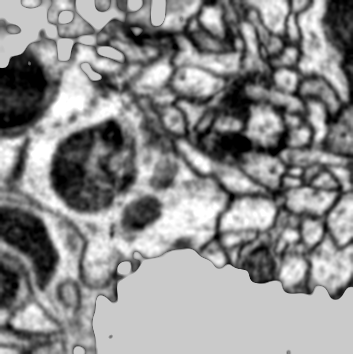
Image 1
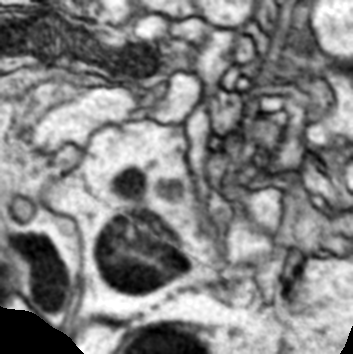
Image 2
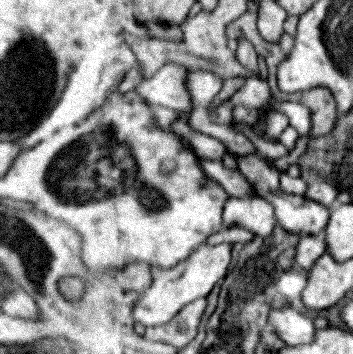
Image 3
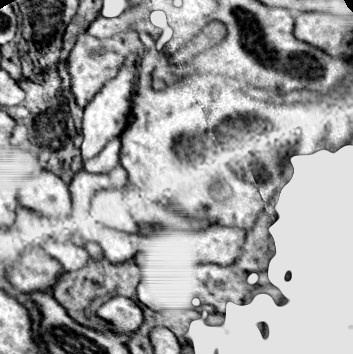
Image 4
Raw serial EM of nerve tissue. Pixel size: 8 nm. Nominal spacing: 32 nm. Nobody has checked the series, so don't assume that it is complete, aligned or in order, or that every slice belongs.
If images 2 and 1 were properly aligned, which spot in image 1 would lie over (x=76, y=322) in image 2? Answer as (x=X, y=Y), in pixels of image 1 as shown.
(x=1, y=184)

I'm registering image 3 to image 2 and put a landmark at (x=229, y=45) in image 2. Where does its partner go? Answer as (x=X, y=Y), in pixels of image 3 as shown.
(x=318, y=205)

